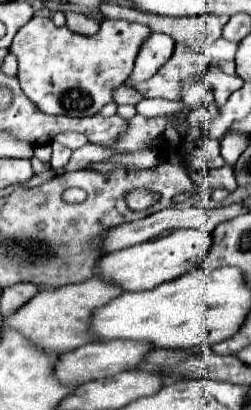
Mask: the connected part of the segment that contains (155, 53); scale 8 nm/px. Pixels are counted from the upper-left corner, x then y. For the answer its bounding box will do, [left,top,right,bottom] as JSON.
[125,33,173,87]

